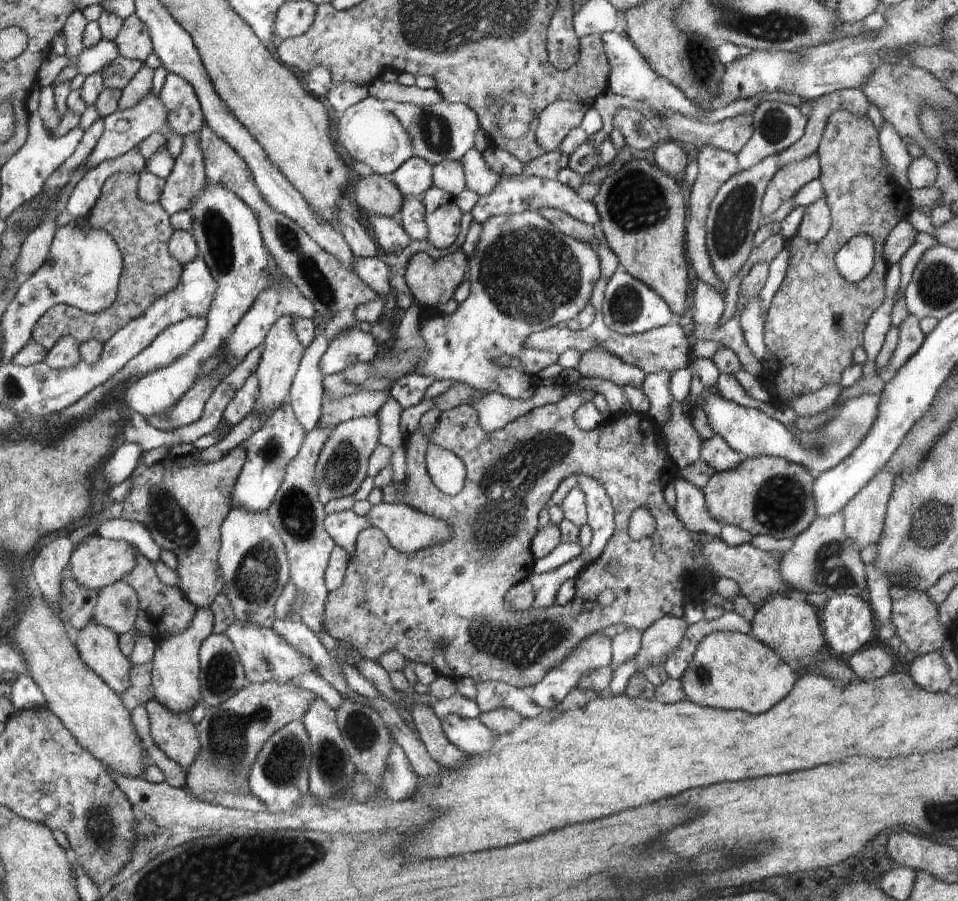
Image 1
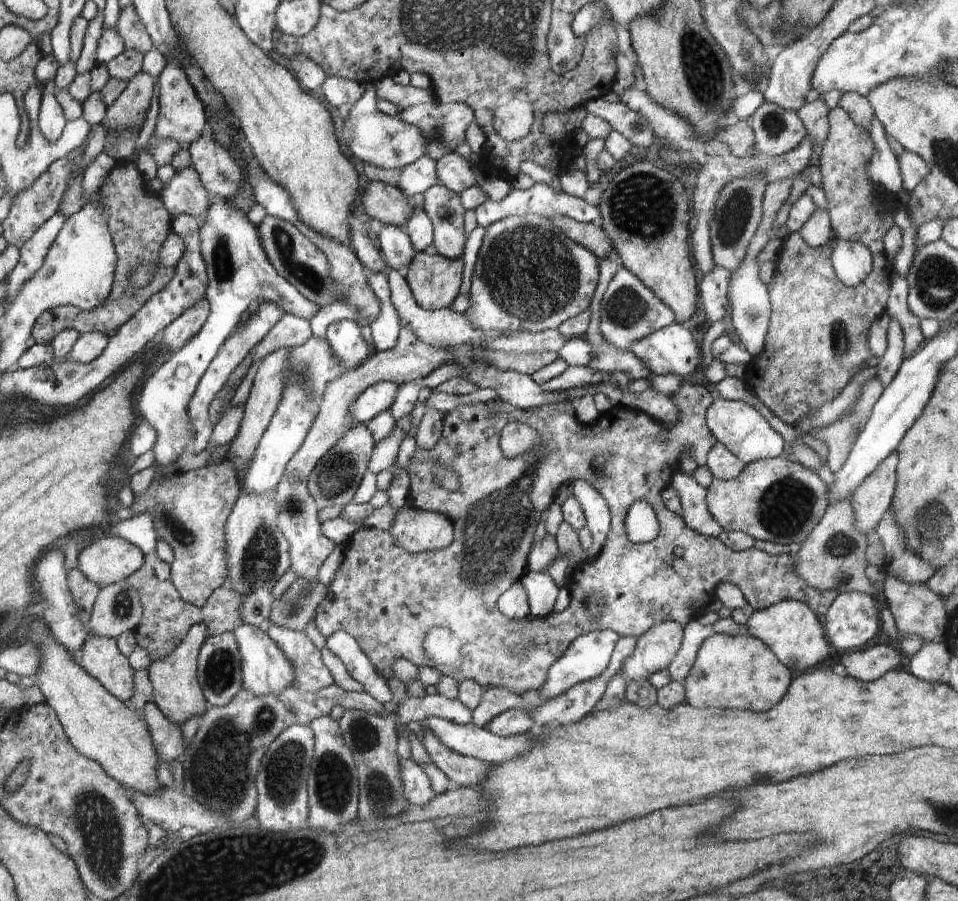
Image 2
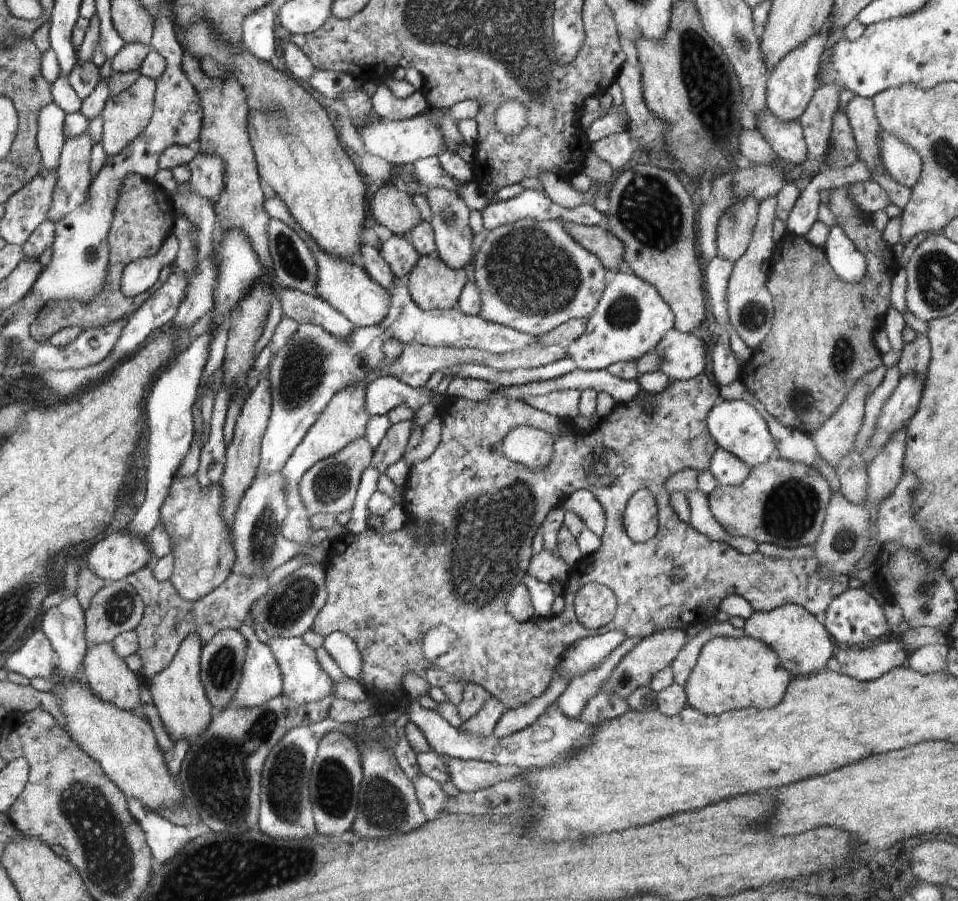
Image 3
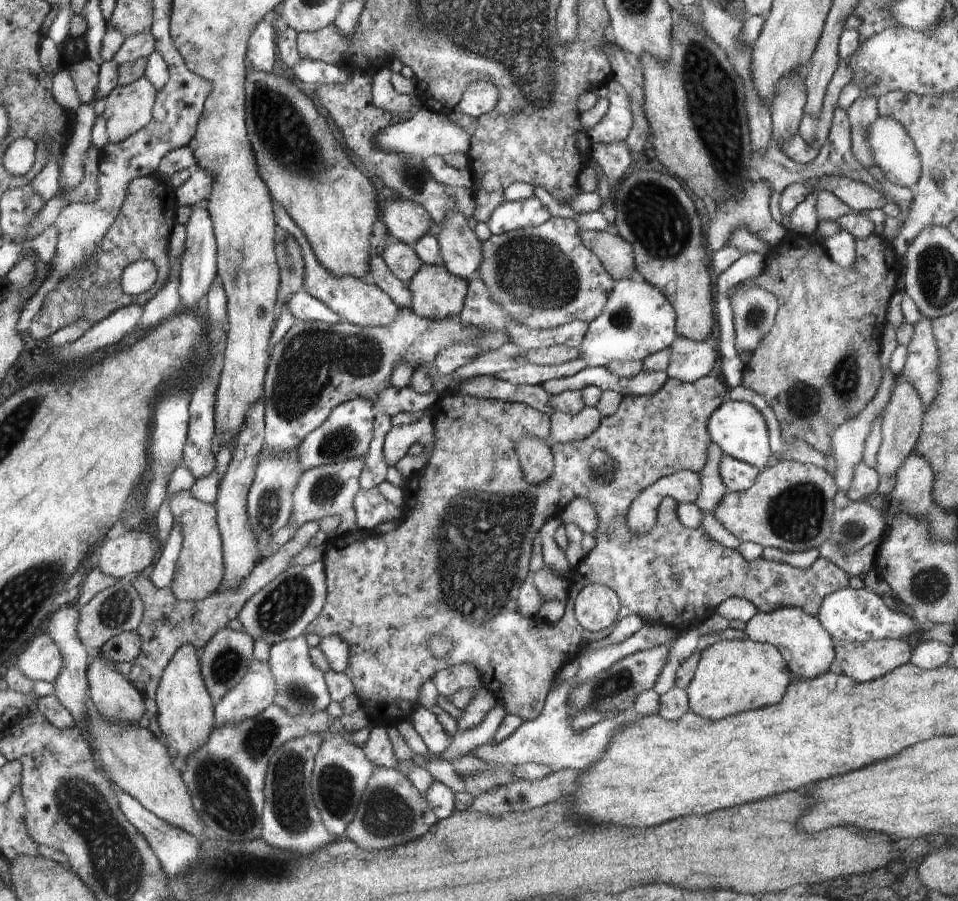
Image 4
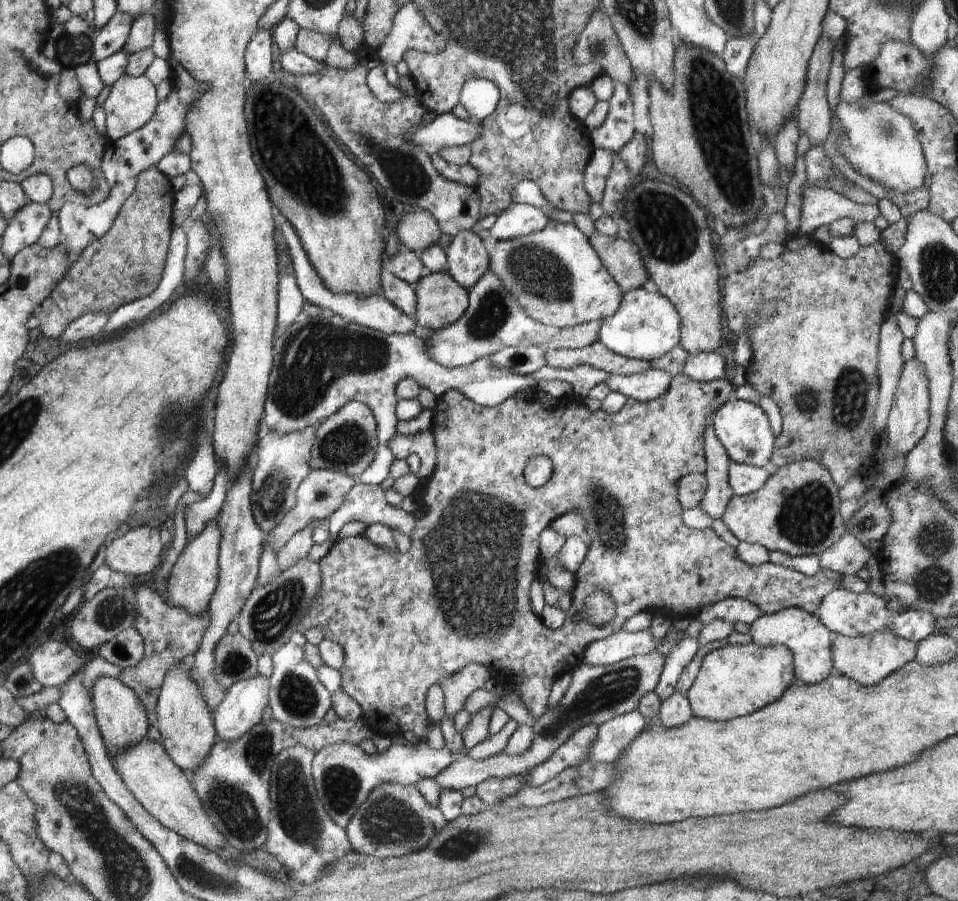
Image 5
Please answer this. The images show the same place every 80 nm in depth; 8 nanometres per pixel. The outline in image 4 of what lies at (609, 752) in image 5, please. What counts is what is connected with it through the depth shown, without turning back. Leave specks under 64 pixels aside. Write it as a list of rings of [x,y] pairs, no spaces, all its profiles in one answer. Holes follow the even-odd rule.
[[[564,681],[559,685],[554,685],[547,694],[542,714],[535,721],[525,721],[522,726],[509,736],[506,740],[496,744],[490,742],[481,745],[471,752],[474,757],[494,763],[496,765],[521,765],[524,763],[543,764],[549,766],[553,772],[558,769],[586,769],[597,763],[609,742],[621,727],[635,721],[638,716],[632,711],[622,711],[617,715],[606,717],[598,724],[576,733],[566,716],[567,694],[571,682]]]

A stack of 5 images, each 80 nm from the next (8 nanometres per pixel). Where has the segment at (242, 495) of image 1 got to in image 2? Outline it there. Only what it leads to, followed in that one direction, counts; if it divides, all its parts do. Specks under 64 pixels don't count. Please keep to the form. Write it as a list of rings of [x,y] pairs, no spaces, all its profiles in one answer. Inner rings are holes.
[[[314,333],[304,344],[291,348],[285,363],[285,387],[282,389],[276,412],[258,443],[246,476],[240,480],[242,493],[247,495],[266,496],[274,492],[284,474],[285,466],[302,446],[318,414],[326,387],[333,380],[349,372],[335,357],[327,338]]]

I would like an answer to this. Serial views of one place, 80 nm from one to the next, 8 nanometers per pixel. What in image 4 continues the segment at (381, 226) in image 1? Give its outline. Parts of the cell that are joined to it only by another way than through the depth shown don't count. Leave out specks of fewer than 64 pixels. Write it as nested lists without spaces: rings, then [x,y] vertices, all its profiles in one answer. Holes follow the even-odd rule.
[[[398,239],[388,242],[384,248],[383,259],[390,267],[392,274],[407,284],[423,265],[414,247]]]

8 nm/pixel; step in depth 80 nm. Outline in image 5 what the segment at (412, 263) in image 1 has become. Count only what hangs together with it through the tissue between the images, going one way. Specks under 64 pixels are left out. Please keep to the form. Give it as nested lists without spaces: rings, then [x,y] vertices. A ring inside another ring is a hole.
[[[449,272],[431,273],[415,284],[415,319],[423,329],[437,331],[463,317],[469,305],[469,290],[460,286]]]

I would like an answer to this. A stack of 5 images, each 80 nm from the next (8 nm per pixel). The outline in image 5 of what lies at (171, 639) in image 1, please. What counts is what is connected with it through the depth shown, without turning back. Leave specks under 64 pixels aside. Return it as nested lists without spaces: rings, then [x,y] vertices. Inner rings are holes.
[[[189,659],[170,669],[165,676],[156,705],[157,729],[161,734],[160,743],[174,761],[174,764],[180,770],[183,770],[186,775],[194,776],[192,773],[196,773],[205,764],[211,747],[217,742],[217,736],[213,714],[199,693],[199,688],[189,677],[188,663]]]

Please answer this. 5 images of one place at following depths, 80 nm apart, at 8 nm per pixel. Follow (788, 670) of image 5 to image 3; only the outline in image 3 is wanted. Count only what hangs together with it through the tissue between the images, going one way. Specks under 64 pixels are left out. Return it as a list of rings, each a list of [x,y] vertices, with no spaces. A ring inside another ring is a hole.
[[[748,635],[733,639],[730,637],[716,637],[707,642],[700,651],[697,663],[694,665],[686,684],[683,686],[688,706],[702,710],[702,714],[722,714],[728,710],[740,708],[772,708],[782,702],[786,686],[792,675],[781,665],[778,655],[765,642],[750,638]]]

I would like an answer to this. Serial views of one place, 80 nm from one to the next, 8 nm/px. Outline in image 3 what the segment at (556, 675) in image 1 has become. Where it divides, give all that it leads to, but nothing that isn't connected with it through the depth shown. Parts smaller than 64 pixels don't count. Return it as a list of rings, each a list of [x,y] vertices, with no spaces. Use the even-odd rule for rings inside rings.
[[[613,630],[601,635],[578,639],[563,654],[556,671],[560,671],[569,680],[586,672],[604,660],[617,646],[628,637],[623,630]]]

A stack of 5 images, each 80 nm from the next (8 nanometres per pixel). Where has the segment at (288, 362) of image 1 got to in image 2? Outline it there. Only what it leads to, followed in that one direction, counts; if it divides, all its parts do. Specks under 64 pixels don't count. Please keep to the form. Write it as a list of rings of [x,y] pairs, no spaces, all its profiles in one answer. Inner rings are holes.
[[[292,347],[282,348],[267,355],[261,360],[258,372],[253,380],[249,397],[243,406],[243,415],[239,421],[236,436],[231,440],[230,449],[227,452],[227,457],[235,470],[239,480],[246,476],[251,459],[258,448],[258,443],[270,424],[271,418],[276,412],[278,401],[282,396],[282,389],[285,387],[283,372],[286,366],[286,359]]]

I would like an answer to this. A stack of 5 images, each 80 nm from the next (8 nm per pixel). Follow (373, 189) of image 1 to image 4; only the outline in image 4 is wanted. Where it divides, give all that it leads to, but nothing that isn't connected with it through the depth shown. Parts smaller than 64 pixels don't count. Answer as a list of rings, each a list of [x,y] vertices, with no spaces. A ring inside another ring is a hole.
[[[393,196],[386,199],[386,204],[380,202],[380,220],[395,238],[413,247],[420,237],[423,237],[433,220],[429,213],[419,204]]]

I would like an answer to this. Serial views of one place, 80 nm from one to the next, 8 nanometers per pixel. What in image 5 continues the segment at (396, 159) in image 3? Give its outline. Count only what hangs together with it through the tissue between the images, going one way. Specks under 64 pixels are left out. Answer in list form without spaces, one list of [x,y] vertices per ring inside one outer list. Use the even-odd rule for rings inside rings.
[[[454,113],[424,116],[418,130],[411,135],[411,141],[423,148],[426,154],[437,152],[442,147],[470,145],[482,136],[482,121],[470,117],[460,119]]]

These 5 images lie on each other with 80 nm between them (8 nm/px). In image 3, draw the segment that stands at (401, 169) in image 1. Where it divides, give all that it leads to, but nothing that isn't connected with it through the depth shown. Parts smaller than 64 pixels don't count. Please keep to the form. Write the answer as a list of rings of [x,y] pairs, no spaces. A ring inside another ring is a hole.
[[[438,157],[418,159],[411,166],[415,181],[420,186],[423,186],[425,190],[440,187],[457,193],[465,185],[460,181],[455,181],[455,178],[446,174],[446,171],[441,167],[441,162]]]

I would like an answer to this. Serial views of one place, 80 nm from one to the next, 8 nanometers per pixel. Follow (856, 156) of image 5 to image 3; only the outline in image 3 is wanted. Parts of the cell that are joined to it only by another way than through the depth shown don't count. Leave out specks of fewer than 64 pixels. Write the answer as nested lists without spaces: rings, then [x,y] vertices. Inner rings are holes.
[[[882,129],[879,132],[879,154],[889,176],[911,189],[918,182],[922,161],[918,153],[895,134]]]

